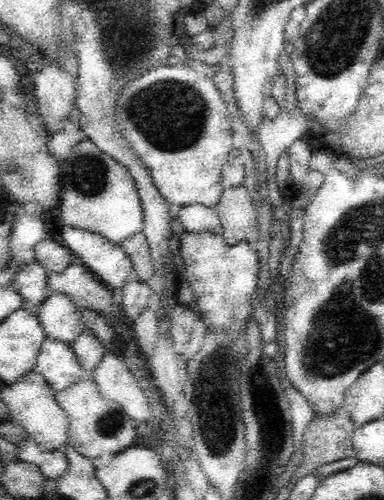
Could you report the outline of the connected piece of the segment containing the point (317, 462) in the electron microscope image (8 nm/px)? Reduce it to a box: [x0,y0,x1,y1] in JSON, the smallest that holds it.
[291,412,357,484]

